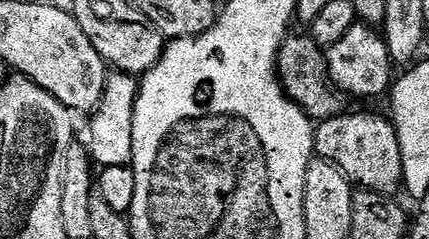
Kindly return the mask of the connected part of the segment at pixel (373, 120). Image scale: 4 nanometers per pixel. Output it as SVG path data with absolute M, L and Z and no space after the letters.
M353 111L320 120L316 124L313 145L316 154L335 164L358 188L396 196L402 190L403 157L399 153L399 137L392 122L369 111Z

